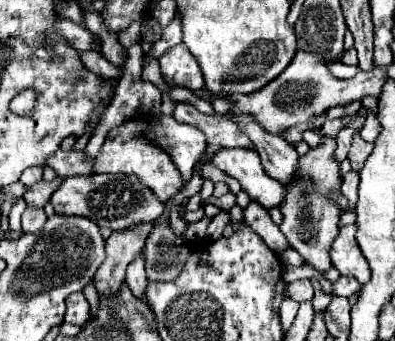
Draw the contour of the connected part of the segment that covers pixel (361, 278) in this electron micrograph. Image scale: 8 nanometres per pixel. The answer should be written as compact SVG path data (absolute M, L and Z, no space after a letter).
M356 224L340 228L338 238L330 246L330 258L340 274L352 276L360 284L366 284L370 280L370 268L366 258L362 258L362 252L358 250L356 230Z

